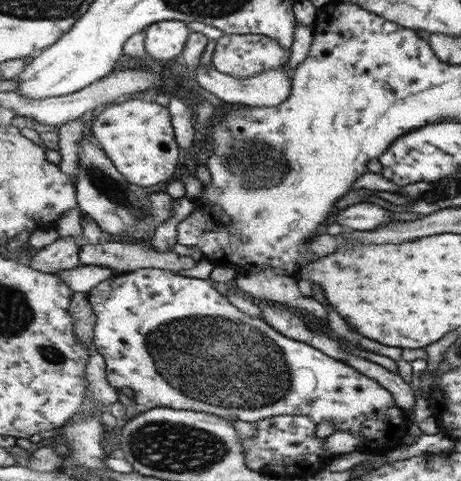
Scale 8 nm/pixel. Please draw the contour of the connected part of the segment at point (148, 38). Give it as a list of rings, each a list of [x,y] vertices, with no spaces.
[[[169,20],[157,22],[145,29],[144,48],[155,59],[169,60],[178,57],[189,37],[185,22]]]

